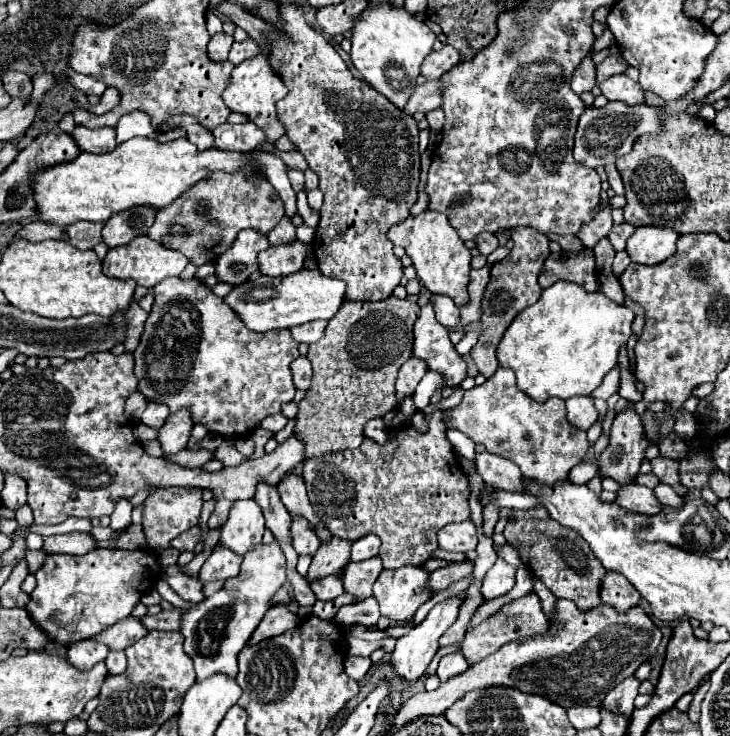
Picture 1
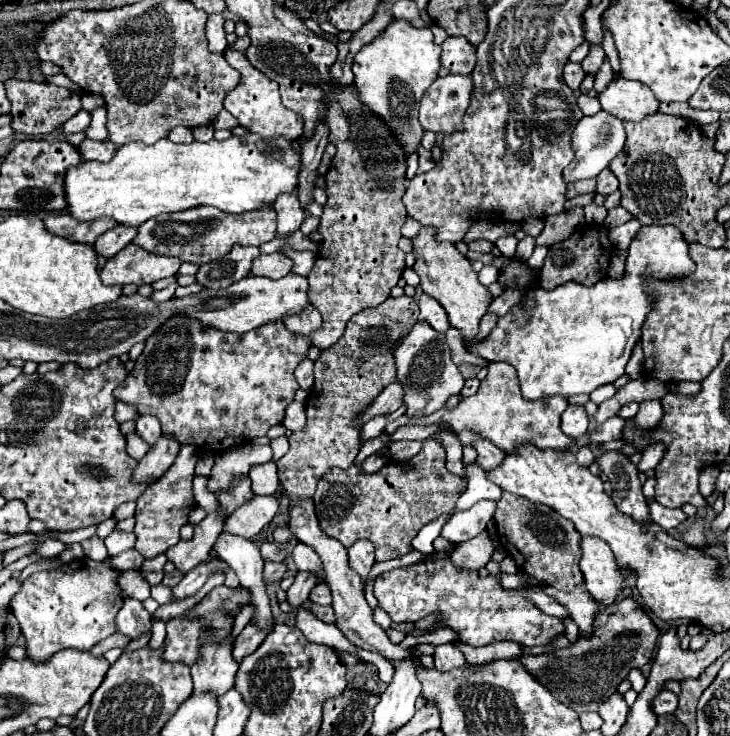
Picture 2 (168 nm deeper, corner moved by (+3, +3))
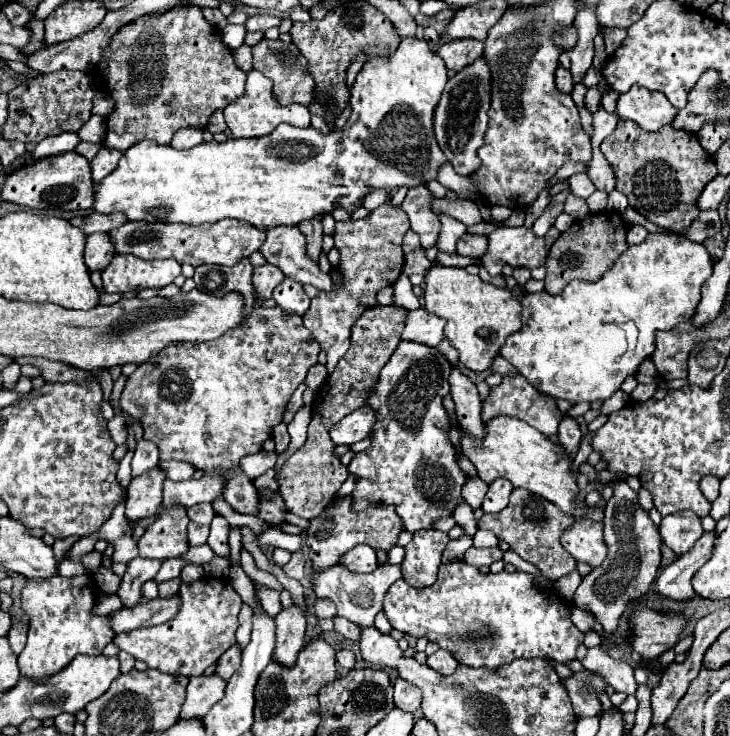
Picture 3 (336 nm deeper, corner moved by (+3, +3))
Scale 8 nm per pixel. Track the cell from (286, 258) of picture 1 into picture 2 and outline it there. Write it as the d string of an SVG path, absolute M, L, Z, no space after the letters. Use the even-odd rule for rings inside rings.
M282 252L262 254L252 262L252 274L274 278L274 280L286 276L290 272L290 268L292 268L292 260Z

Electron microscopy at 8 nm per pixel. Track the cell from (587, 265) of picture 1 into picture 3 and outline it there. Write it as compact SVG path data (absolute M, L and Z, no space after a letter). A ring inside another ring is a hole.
M600 212L590 214L584 220L576 220L572 228L552 244L548 260L546 260L546 292L548 294L560 294L570 280L586 280L596 282L602 278L602 274L612 266L612 262L628 250L626 242L628 224L624 222L622 214L618 212Z

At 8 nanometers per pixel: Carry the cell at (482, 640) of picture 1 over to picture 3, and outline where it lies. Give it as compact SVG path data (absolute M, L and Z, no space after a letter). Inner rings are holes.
M600 646L588 648L588 654L582 664L584 664L584 668L600 674L616 692L624 692L624 694L636 692L634 668L624 660L616 660L612 656L606 656L600 650Z

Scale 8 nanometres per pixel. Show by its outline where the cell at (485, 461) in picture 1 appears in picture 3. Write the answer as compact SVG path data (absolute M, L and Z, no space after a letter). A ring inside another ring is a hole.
M452 366L450 372L450 388L452 388L452 400L454 400L454 408L460 420L460 426L472 434L474 438L480 438L484 434L484 422L482 422L482 402L478 396L476 386L472 384L472 380L464 374L460 374L460 370L456 366Z

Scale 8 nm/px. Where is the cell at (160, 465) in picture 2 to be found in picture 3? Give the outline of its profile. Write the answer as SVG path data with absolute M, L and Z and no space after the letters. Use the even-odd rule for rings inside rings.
M160 468L148 472L148 476L132 478L126 500L126 520L136 522L156 516L162 502L162 484L166 474Z

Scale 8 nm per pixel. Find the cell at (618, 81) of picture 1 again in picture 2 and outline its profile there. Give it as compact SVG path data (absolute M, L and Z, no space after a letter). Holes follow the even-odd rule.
M622 76L614 78L608 88L598 96L602 110L622 118L622 120L642 120L646 114L654 114L658 110L658 100L652 96L648 86L626 80Z

